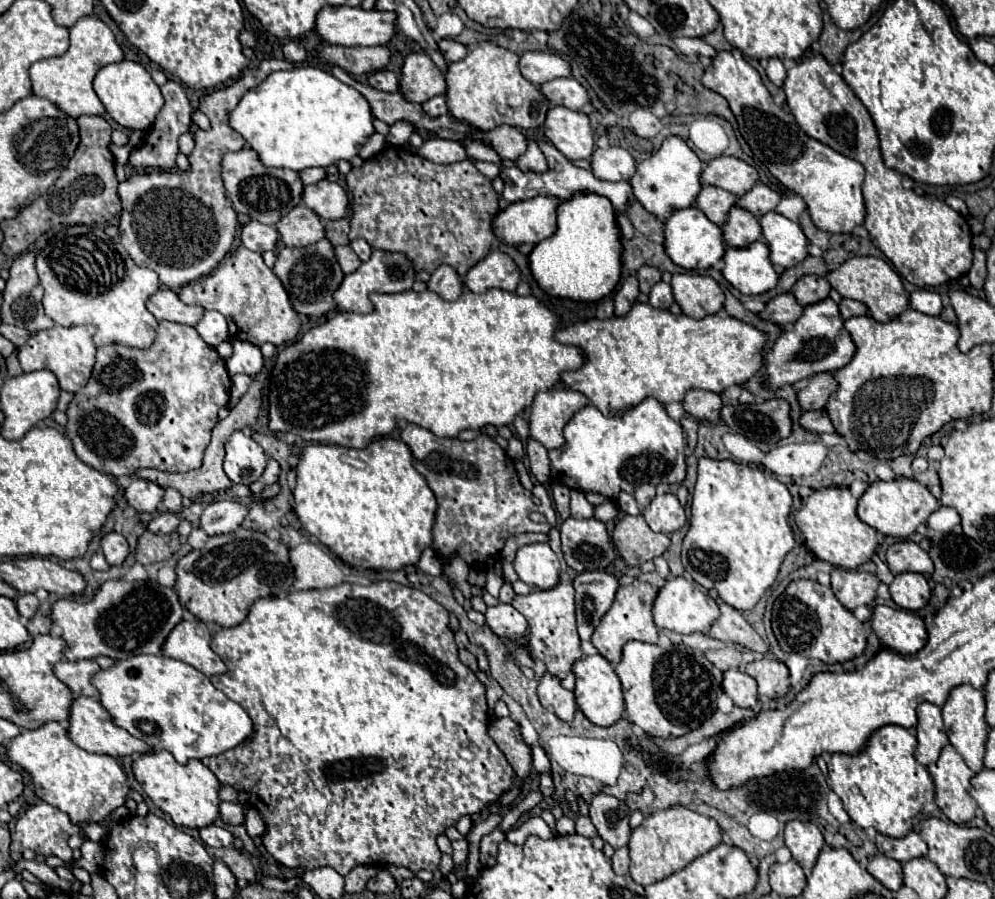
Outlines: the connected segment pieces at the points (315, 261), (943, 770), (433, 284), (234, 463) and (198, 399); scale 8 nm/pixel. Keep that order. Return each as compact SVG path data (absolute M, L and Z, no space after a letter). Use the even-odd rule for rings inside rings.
M321 239L319 243L315 243L313 247L307 249L289 249L285 247L275 261L273 267L275 275L281 279L283 287L287 289L293 309L301 315L309 315L309 317L319 317L323 313L329 313L335 309L333 303L333 291L341 285L343 281L343 271L335 259L333 247L327 239Z
M947 745L937 763L927 767L935 783L935 803L953 823L967 823L973 819L977 803L967 787L975 775L953 745Z
M441 265L431 273L427 281L427 289L441 295L441 299L445 301L455 301L463 291L463 281L453 267Z
M235 431L225 443L225 473L233 483L251 485L257 481L267 465L267 457L257 441Z
M161 321L157 327L157 339L147 349L123 345L97 349L91 379L69 403L65 435L71 439L73 449L83 463L113 477L133 475L135 469L145 467L167 473L187 473L201 467L205 447L211 441L211 429L219 419L221 405L229 399L229 391L231 379L225 361L215 347L209 347L189 325Z

